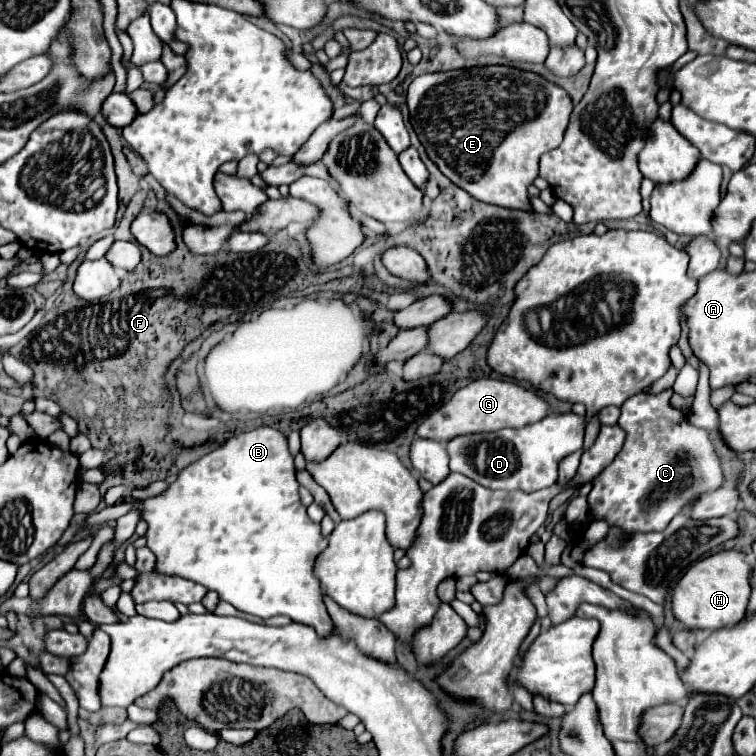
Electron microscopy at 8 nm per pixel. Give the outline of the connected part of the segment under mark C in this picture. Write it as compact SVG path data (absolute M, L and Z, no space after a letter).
M640 391L628 397L620 407L618 425L626 429L626 443L616 459L592 481L592 491L588 495L588 505L594 511L596 519L604 517L608 525L618 525L626 533L632 531L660 531L666 529L668 521L680 513L680 509L694 497L714 491L722 485L720 461L710 443L708 431L694 427L688 417L670 405L670 391L648 393Z

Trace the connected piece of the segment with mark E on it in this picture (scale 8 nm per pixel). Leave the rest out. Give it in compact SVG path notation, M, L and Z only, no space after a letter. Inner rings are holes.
M476 65L470 69L424 73L410 83L406 97L410 121L420 143L424 145L428 157L452 183L460 185L484 203L512 209L532 209L528 201L528 185L532 185L538 177L540 155L562 143L574 107L566 89L532 71L506 65Z

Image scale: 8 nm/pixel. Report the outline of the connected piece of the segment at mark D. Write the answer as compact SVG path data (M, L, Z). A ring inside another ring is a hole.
M552 413L538 423L522 429L498 429L492 433L474 433L454 437L446 443L450 469L470 477L488 489L538 491L558 479L558 461L568 453L582 449L584 417L574 413Z

